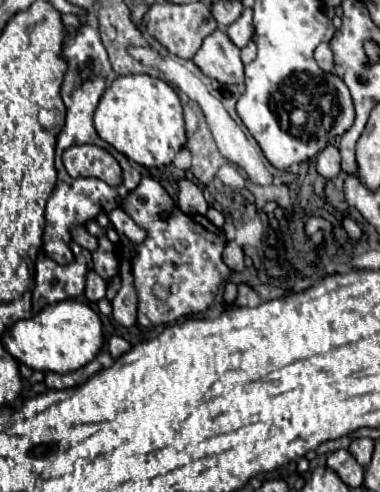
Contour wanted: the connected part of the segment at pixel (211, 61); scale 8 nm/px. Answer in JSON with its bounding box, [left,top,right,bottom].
[193,29,243,83]

